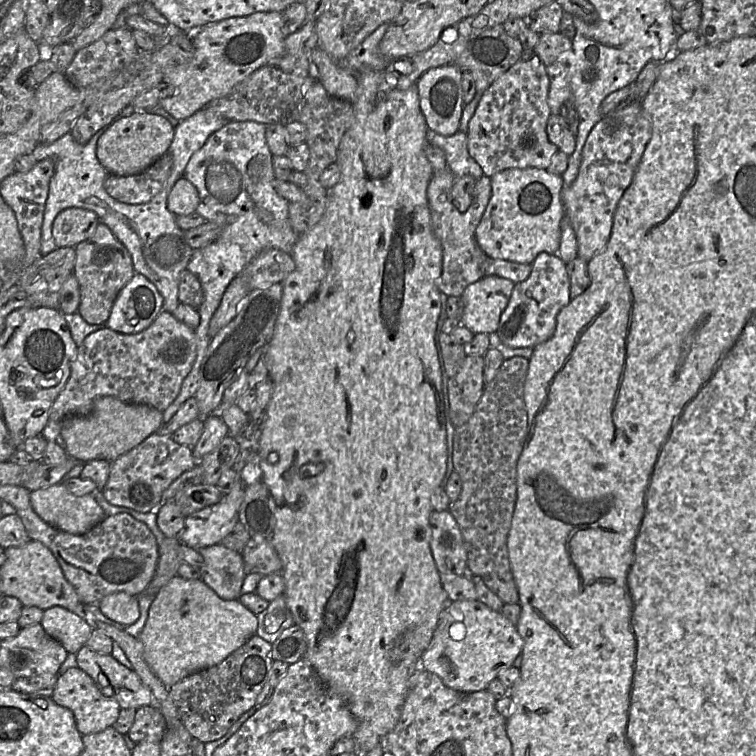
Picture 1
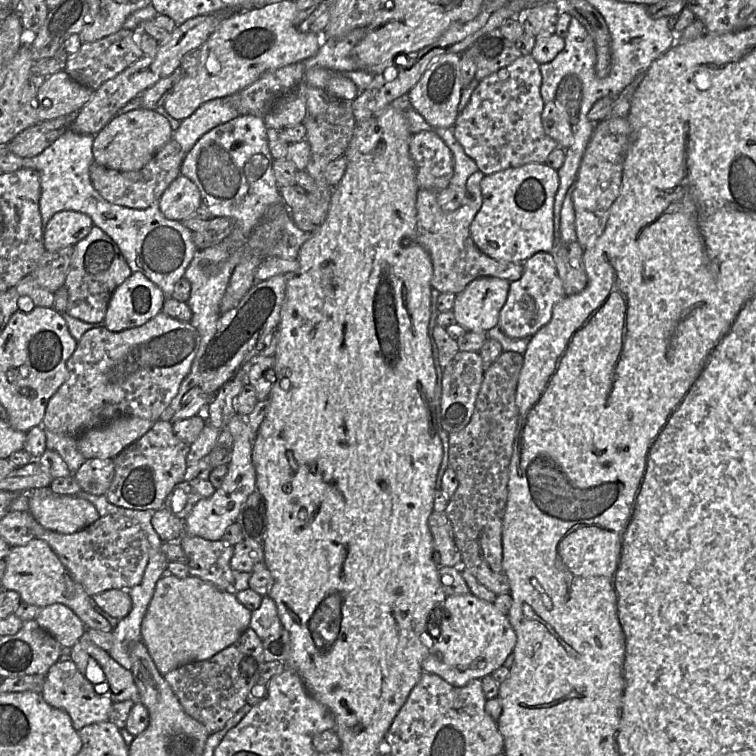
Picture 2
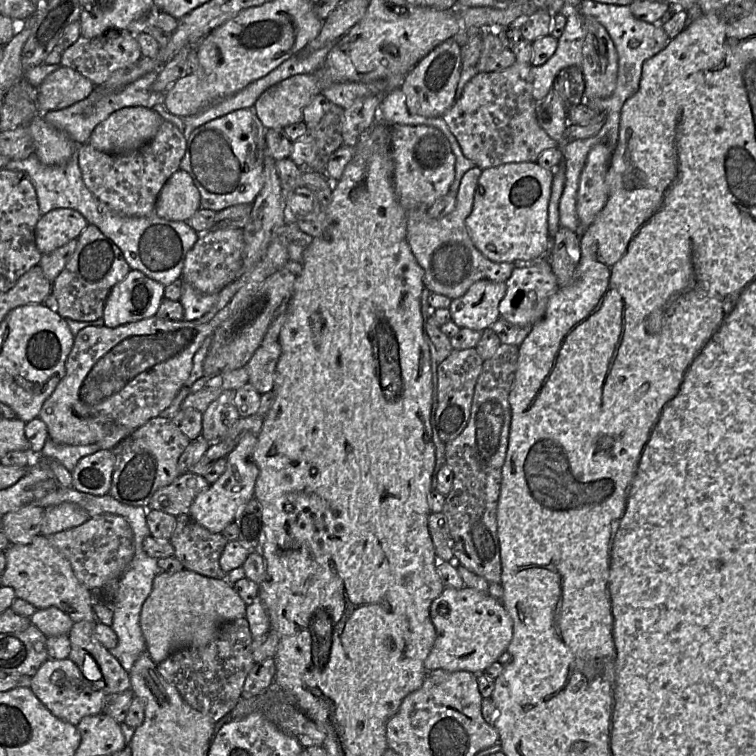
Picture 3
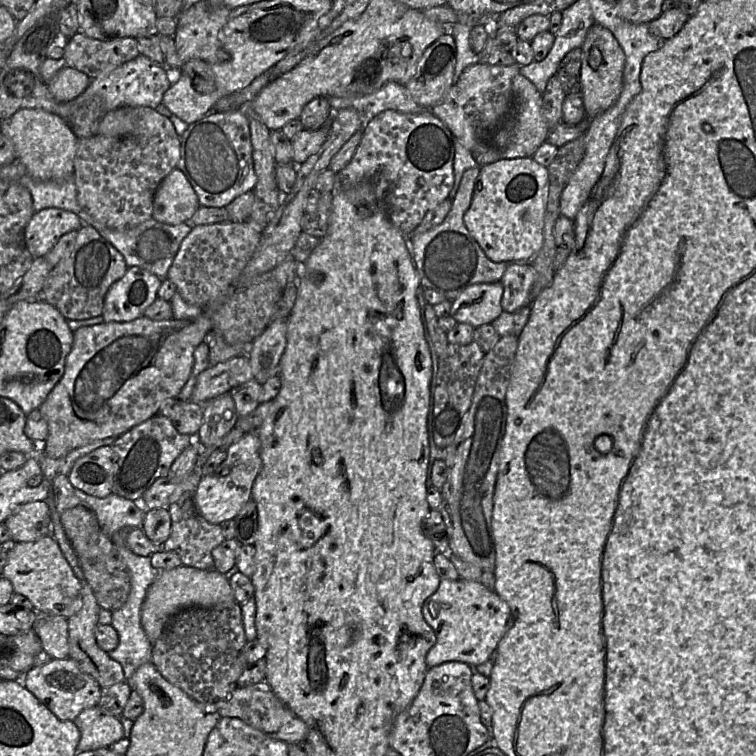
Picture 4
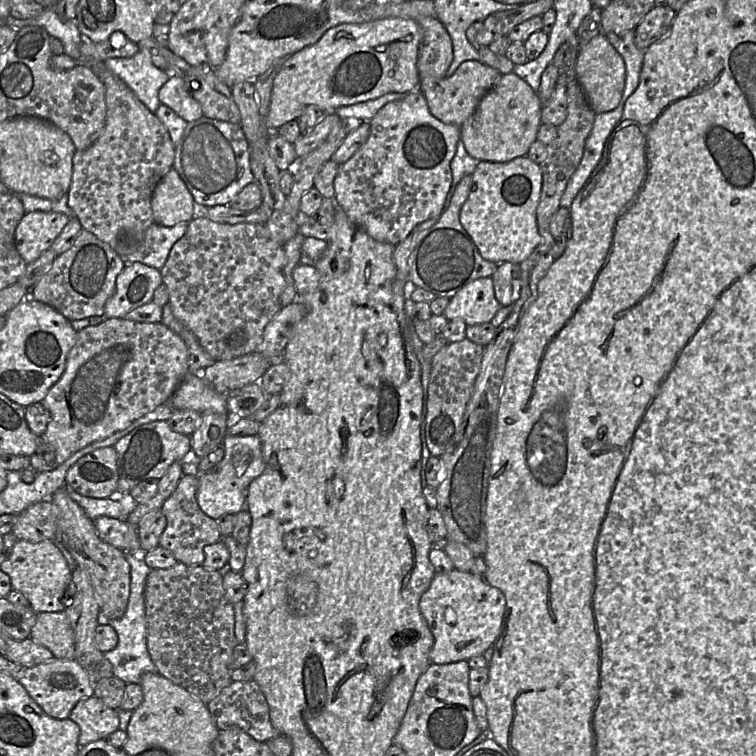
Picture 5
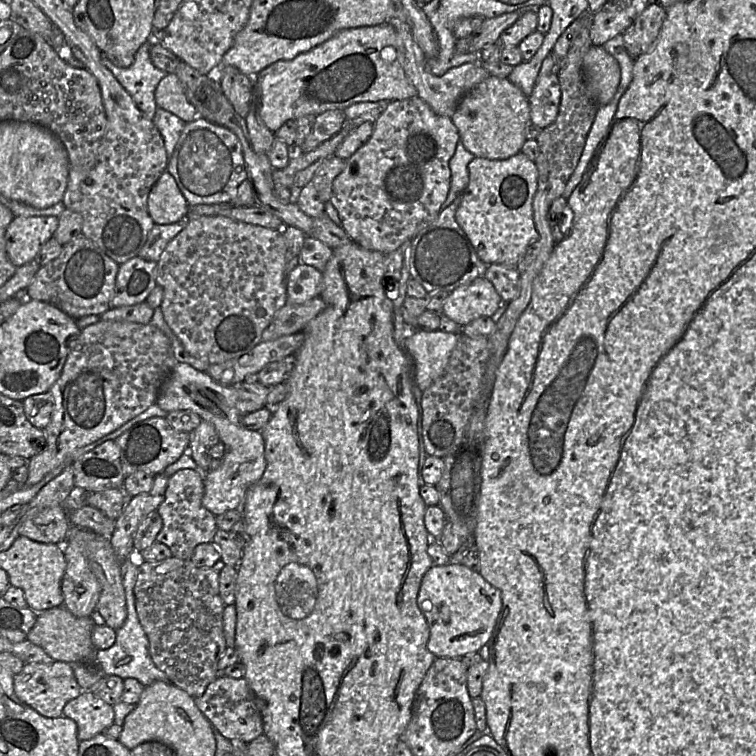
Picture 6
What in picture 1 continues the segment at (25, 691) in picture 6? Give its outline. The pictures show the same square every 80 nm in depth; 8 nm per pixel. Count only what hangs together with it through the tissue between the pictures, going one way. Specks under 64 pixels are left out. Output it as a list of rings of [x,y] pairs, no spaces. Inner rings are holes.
[[[78,667],[69,668],[63,674],[58,675],[51,698],[56,704],[73,712],[81,735],[98,733],[113,726],[121,710],[117,700],[103,695],[93,679]]]

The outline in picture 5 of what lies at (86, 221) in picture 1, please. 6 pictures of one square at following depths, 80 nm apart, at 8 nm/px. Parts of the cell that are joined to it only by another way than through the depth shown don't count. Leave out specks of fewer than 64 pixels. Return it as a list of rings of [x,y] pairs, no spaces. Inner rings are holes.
[[[60,212],[25,213],[15,230],[15,246],[29,264],[49,249],[70,217]]]

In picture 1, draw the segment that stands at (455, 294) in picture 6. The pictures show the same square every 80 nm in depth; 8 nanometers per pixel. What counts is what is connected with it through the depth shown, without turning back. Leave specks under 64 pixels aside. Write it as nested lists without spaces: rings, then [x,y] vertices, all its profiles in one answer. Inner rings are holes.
[[[486,276],[468,285],[460,296],[463,311],[460,316],[460,324],[465,326],[473,334],[490,334],[497,332],[501,314],[507,307],[515,283],[499,276]]]

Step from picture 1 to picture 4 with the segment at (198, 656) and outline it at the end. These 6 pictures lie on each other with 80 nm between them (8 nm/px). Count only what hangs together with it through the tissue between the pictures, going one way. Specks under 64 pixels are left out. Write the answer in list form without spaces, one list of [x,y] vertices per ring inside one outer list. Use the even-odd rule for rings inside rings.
[[[181,565],[160,571],[148,589],[141,608],[141,625],[153,644],[178,612],[189,608],[213,608],[232,604],[235,600],[229,579],[215,569],[202,570]]]

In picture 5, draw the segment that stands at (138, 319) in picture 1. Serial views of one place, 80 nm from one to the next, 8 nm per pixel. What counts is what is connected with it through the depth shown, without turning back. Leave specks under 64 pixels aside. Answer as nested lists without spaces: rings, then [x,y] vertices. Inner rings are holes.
[[[140,262],[127,263],[116,278],[115,291],[104,308],[105,318],[124,318],[125,315],[152,301],[154,291],[162,283],[160,271]]]

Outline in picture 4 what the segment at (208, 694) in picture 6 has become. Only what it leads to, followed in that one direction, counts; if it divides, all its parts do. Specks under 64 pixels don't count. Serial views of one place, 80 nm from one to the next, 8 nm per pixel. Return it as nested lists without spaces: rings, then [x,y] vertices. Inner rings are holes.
[[[266,681],[244,687],[237,686],[230,697],[222,702],[222,706],[217,710],[217,714],[221,718],[238,718],[270,738],[286,743],[305,742],[308,734],[305,722],[297,717],[274,694]]]

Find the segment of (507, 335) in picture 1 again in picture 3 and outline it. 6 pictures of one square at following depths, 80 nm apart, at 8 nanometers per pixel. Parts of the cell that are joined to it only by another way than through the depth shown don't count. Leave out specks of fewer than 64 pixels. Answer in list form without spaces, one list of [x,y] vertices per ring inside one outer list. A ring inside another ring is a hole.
[[[546,257],[532,262],[512,263],[516,268],[505,281],[506,294],[499,304],[500,317],[516,326],[532,326],[545,315],[549,298],[556,293],[559,285]]]

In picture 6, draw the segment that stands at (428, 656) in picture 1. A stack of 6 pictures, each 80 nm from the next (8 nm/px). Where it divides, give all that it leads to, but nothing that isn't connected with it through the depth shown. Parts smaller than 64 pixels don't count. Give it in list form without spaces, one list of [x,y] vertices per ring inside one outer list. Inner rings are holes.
[[[457,562],[432,565],[421,580],[416,601],[429,628],[427,648],[435,657],[460,658],[488,646],[502,609],[499,589],[486,581],[478,571]]]

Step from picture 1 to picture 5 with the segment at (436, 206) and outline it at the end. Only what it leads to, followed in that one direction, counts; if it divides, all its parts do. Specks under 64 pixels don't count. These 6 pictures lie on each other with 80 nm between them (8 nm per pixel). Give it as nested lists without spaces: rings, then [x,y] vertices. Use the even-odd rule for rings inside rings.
[[[465,175],[458,184],[449,207],[432,227],[419,235],[418,243],[410,256],[410,281],[437,297],[452,298],[469,283],[491,277],[498,267],[498,264],[481,256],[474,241],[460,223],[460,210],[469,196],[471,185],[472,175]]]

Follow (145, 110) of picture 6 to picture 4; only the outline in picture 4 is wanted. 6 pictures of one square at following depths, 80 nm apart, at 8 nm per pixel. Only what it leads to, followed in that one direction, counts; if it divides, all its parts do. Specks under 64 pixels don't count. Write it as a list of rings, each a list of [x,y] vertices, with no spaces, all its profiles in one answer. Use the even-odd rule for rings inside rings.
[[[139,54],[136,58],[122,64],[109,74],[103,74],[92,79],[91,85],[93,86],[93,94],[97,94],[101,97],[106,112],[125,106],[146,106],[156,110],[156,108],[163,103],[165,92],[178,80],[181,74],[181,69],[169,69],[164,64],[157,64],[145,55]]]

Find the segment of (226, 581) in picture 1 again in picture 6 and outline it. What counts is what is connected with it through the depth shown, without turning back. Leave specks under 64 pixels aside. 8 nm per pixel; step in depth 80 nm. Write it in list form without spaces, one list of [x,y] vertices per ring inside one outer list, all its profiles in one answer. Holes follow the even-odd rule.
[[[181,469],[168,479],[165,498],[157,512],[163,526],[156,541],[169,547],[172,555],[182,560],[191,560],[195,548],[202,543],[212,543],[216,531],[216,516],[202,504],[204,495],[203,472],[196,469]]]

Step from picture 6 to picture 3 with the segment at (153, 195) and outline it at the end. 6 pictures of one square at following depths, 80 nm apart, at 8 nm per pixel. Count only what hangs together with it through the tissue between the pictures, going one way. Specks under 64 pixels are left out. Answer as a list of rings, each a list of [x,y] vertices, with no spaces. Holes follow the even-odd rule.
[[[178,170],[162,187],[154,211],[162,219],[186,222],[199,208],[200,194],[191,176]]]

